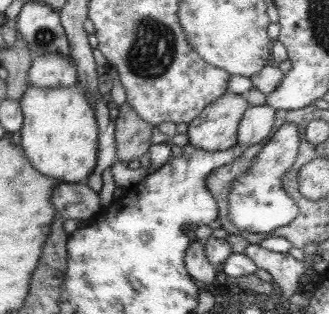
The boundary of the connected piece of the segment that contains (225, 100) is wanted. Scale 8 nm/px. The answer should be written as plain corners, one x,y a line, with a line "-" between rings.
224,94
189,123
189,144
206,151
224,151
238,144
237,133
249,108
243,94

